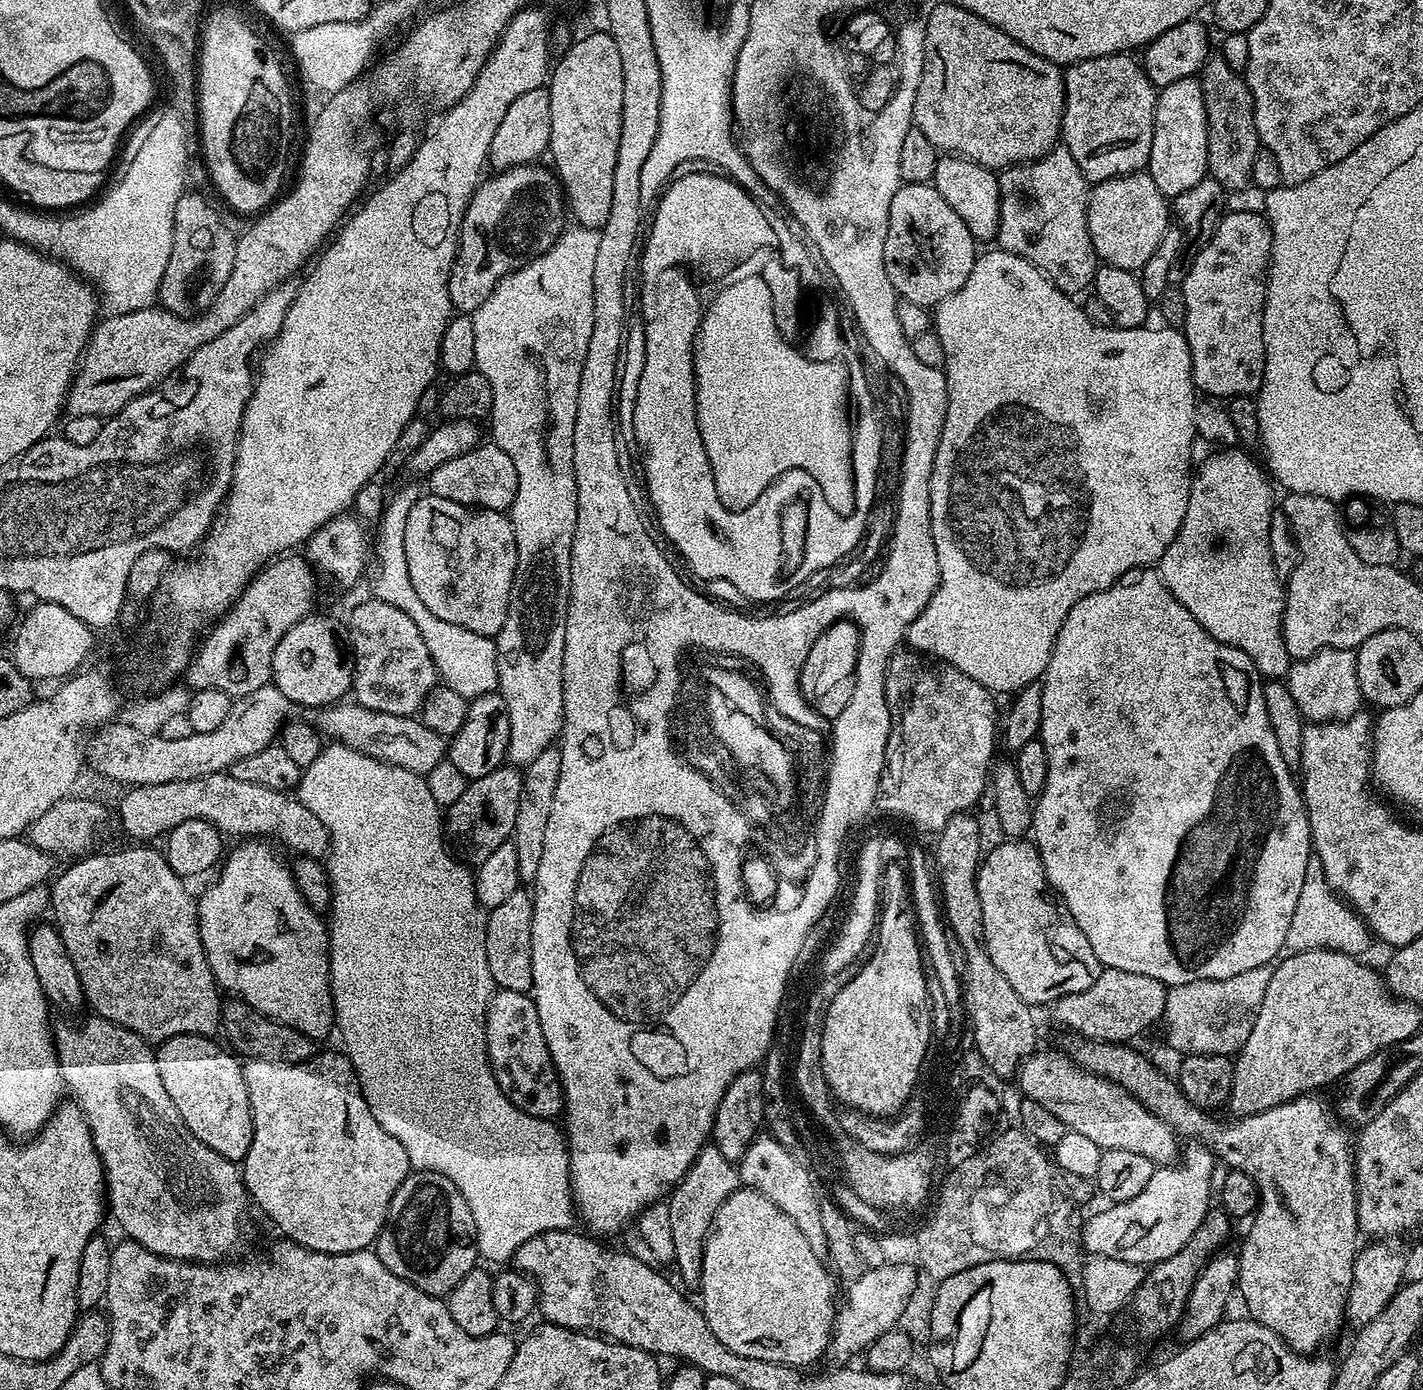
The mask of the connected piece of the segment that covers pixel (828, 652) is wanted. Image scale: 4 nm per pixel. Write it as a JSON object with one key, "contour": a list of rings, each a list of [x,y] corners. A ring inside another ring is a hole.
{"contour":[[[850,620],[834,622],[818,638],[814,638],[814,646],[810,646],[810,654],[806,654],[806,662],[802,662],[800,675],[800,692],[806,702],[828,722],[835,722],[846,710],[856,685],[856,663],[860,657],[860,629]]]}

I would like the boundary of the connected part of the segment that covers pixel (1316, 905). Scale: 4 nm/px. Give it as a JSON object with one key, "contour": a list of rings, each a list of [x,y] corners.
{"contour":[[[1311,856],[1307,860],[1305,877],[1302,880],[1301,893],[1290,920],[1290,929],[1286,930],[1285,949],[1293,952],[1309,952],[1311,949],[1330,948],[1348,956],[1362,958],[1366,956],[1374,938],[1367,924],[1352,908],[1332,891],[1321,859]]]}

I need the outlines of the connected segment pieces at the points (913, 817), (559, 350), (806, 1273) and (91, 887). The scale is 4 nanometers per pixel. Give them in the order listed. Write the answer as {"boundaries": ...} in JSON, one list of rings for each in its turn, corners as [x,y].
{"boundaries":[[[[898,650],[888,661],[888,669],[886,674],[882,677],[882,683],[886,686],[886,698],[888,699],[888,709],[890,710],[890,722],[892,723],[892,729],[890,730],[890,738],[888,739],[888,745],[886,746],[886,758],[884,759],[884,773],[880,776],[880,791],[878,793],[878,808],[881,808],[884,812],[893,812],[896,816],[901,816],[904,820],[909,820],[912,824],[917,824],[920,828],[929,828],[932,834],[939,833],[940,829],[946,826],[946,822],[950,822],[950,818],[954,818],[954,814],[959,812],[966,812],[975,809],[975,804],[979,802],[980,795],[985,795],[986,789],[990,784],[990,769],[994,763],[994,755],[992,756],[992,751],[995,750],[996,744],[998,748],[998,712],[996,716],[996,704],[994,701],[993,693],[989,692],[988,689],[983,688],[978,682],[974,682],[974,678],[970,678],[966,674],[962,674],[962,670],[958,670],[954,666],[945,664],[943,660],[931,659],[915,650]]],[[[579,226],[565,227],[560,236],[552,243],[552,247],[547,252],[543,252],[535,260],[529,260],[524,267],[519,268],[517,272],[512,272],[509,276],[503,276],[496,283],[496,289],[490,294],[490,298],[486,298],[486,302],[482,302],[482,306],[478,306],[478,310],[471,313],[471,318],[474,324],[474,358],[475,371],[481,372],[486,378],[486,382],[490,382],[490,390],[492,391],[492,411],[490,413],[490,421],[492,420],[492,436],[491,439],[502,450],[506,450],[506,454],[510,454],[510,458],[514,461],[514,470],[518,470],[518,494],[514,498],[510,509],[510,519],[512,529],[514,530],[514,538],[516,539],[516,573],[514,574],[514,582],[512,583],[512,593],[510,594],[510,602],[506,610],[506,622],[502,626],[502,630],[495,636],[496,642],[496,665],[498,666],[498,689],[500,697],[506,702],[506,710],[510,710],[510,742],[508,743],[507,759],[516,766],[527,766],[530,762],[534,762],[534,758],[538,758],[538,754],[542,754],[542,750],[553,745],[553,742],[559,737],[560,729],[564,727],[564,643],[566,642],[566,610],[568,609],[568,595],[570,594],[570,550],[574,542],[574,532],[581,523],[582,514],[578,510],[578,490],[576,489],[576,479],[574,478],[574,422],[576,421],[576,411],[578,410],[578,386],[582,378],[582,366],[586,362],[586,350],[590,346],[590,334],[594,330],[594,261],[598,255],[598,242],[600,241],[599,231],[594,229],[586,229]]],[[[741,1186],[718,1206],[718,1214],[704,1243],[698,1291],[710,1330],[714,1330],[716,1337],[730,1350],[746,1358],[762,1358],[775,1364],[808,1366],[804,1364],[814,1363],[824,1351],[829,1351],[832,1343],[838,1304],[832,1301],[831,1279],[825,1261],[816,1256],[806,1238],[802,1238],[802,1230],[798,1230],[770,1198]]],[[[132,847],[136,848],[120,848],[117,852],[93,851],[75,862],[69,863],[72,865],[60,877],[57,875],[50,884],[50,908],[51,911],[56,911],[57,921],[55,920],[55,923],[58,925],[58,931],[62,942],[66,946],[68,956],[74,962],[74,970],[78,970],[78,978],[84,991],[87,1007],[89,1009],[92,1007],[91,1011],[95,1015],[101,1016],[103,1020],[109,1020],[126,1030],[130,1030],[134,1034],[138,1034],[152,1046],[159,1046],[165,1040],[175,1036],[215,1037],[221,1031],[220,1010],[222,1007],[222,992],[216,983],[214,974],[210,970],[210,962],[206,962],[206,954],[200,941],[200,927],[196,917],[197,901],[194,899],[194,896],[188,893],[188,888],[184,885],[187,884],[185,877],[179,876],[174,870],[170,870],[163,851],[159,847]]]]}

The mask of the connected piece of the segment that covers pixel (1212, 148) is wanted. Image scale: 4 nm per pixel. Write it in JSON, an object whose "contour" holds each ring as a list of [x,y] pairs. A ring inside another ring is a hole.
{"contour":[[[1222,58],[1209,59],[1199,77],[1202,86],[1202,98],[1206,102],[1206,122],[1208,123],[1208,176],[1217,180],[1229,193],[1240,192],[1252,184],[1254,170],[1254,154],[1262,146],[1260,135],[1254,122],[1254,98],[1250,94],[1247,79],[1236,72]]]}

